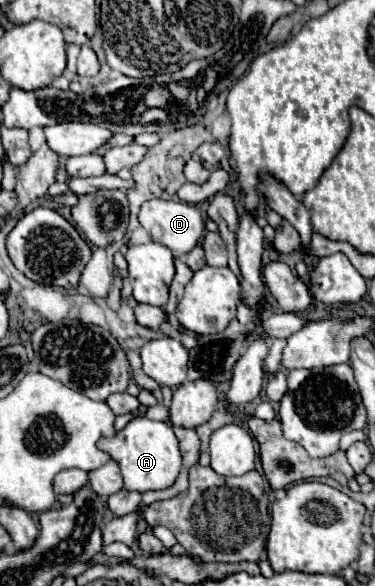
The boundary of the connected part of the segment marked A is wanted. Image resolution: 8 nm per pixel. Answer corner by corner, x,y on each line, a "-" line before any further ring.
134,417
122,431
114,437
100,439
100,449
106,451
118,465
124,477
124,489
130,491
162,491
174,485
182,471
182,455
178,449
178,439
162,421
152,421
146,417

